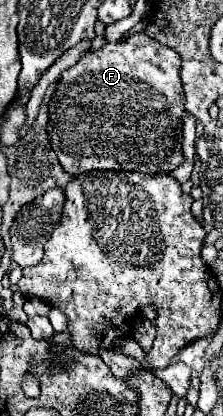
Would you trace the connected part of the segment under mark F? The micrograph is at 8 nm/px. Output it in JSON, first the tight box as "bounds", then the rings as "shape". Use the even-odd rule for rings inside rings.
{"bounds":[47,33,185,175],"shape":[[[145,33],[127,35],[119,43],[107,43],[103,49],[89,51],[79,63],[61,73],[57,91],[49,103],[47,133],[63,169],[79,175],[95,169],[167,173],[171,175],[183,163],[183,113],[185,95],[179,79],[181,57],[175,49],[161,45]]]}

